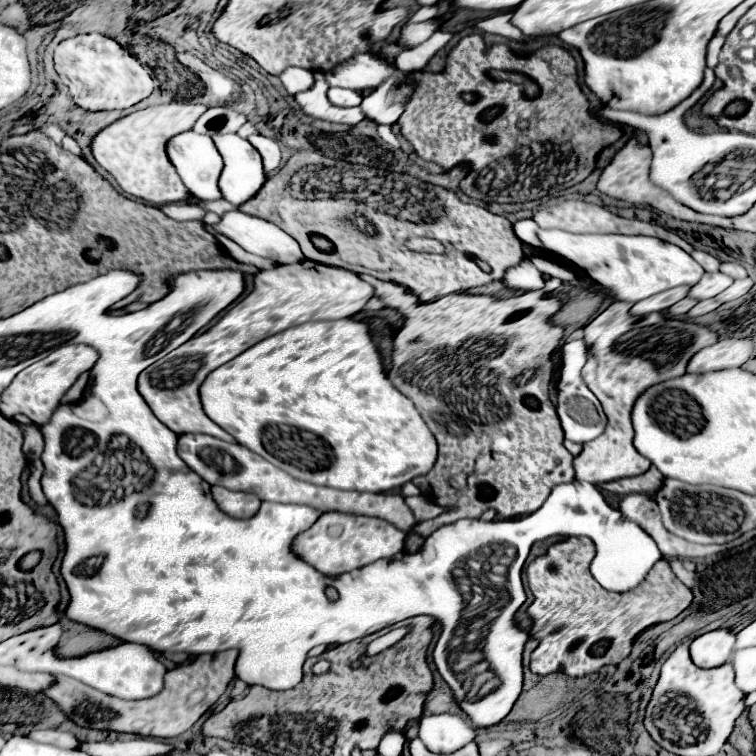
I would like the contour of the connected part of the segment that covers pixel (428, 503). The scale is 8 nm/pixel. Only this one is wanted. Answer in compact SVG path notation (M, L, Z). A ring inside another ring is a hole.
M408 496L408 498L404 498L404 502L412 510L416 520L430 520L430 518L436 518L442 512L446 512L446 508L434 504L432 500L428 500L424 496Z

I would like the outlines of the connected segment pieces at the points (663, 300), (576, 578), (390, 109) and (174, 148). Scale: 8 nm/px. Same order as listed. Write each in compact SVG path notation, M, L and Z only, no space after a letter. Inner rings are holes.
M678 286L678 288L670 288L670 290L664 290L664 292L658 292L658 294L646 298L646 300L636 302L630 308L630 314L644 316L644 314L650 314L650 312L664 312L666 308L670 308L670 304L678 302L680 298L686 298L688 290L690 290L688 286Z
M572 536L552 544L544 556L530 562L528 586L534 594L534 602L526 608L532 618L530 636L540 638L538 648L532 654L530 670L546 676L562 672L570 678L598 672L606 664L618 664L624 660L634 638L652 624L668 622L684 612L692 602L692 592L684 586L670 570L668 560L658 560L644 582L640 582L630 594L628 592L606 592L590 574L590 562L596 556L594 542L584 536ZM600 642L608 642L604 656L592 656L590 648Z
M396 72L386 84L364 96L360 108L368 120L374 120L379 125L393 125L400 118L404 102L412 94L412 88L406 86L404 78L406 72Z
M194 130L180 132L166 142L166 154L168 154L172 166L176 168L178 176L182 178L184 186L188 188L188 192L196 200L218 200L218 198L222 198L218 194L218 174L222 172L222 156L218 154L210 136L196 134Z

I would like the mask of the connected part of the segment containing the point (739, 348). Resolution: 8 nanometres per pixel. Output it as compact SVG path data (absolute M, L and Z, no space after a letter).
M724 338L716 344L698 350L688 366L686 372L714 372L724 368L738 368L742 366L754 352L754 344L748 338Z

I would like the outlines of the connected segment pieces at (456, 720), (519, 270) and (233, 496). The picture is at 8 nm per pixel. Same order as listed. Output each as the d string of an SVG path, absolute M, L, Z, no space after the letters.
M434 714L420 718L418 738L436 754L450 754L460 750L476 736L474 728L470 728L460 716L454 714Z
M522 260L518 266L508 268L504 282L508 288L516 288L516 290L540 290L544 286L544 278L542 274L534 268L534 264L530 260Z
M212 486L210 492L218 508L232 518L252 518L260 508L260 500L248 492L232 492L222 486Z

